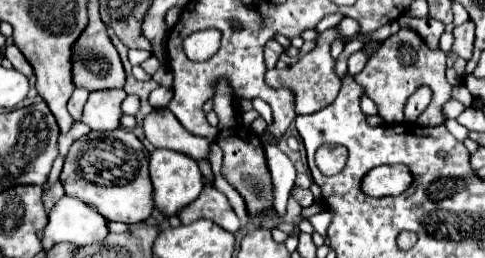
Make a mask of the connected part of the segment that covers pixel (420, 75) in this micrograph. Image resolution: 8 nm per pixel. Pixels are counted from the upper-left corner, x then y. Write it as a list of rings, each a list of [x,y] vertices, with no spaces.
[[[402,26],[396,34],[382,42],[382,48],[366,62],[364,70],[356,76],[356,82],[364,88],[364,92],[374,100],[378,114],[388,124],[402,122],[402,108],[408,96],[422,84],[432,88],[432,100],[427,109],[417,118],[416,124],[422,127],[442,124],[446,118],[442,116],[442,104],[450,100],[450,84],[444,78],[446,70],[446,54],[442,50],[432,50],[426,42],[410,28]]]

